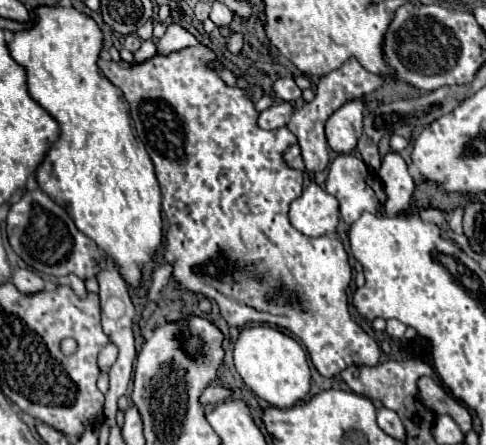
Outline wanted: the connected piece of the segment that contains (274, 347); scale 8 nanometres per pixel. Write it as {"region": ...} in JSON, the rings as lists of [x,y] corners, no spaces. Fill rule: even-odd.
{"region":[[[256,325],[242,329],[234,345],[234,365],[254,395],[272,407],[288,409],[310,393],[310,365],[304,349],[274,327]]]}

